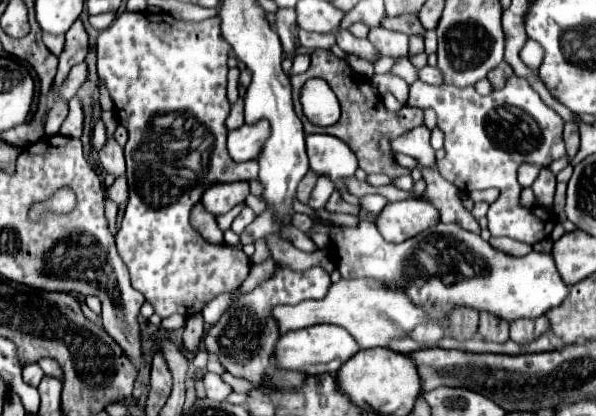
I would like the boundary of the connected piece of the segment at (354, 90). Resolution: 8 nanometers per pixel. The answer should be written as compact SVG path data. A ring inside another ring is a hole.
M315 49L315 51L311 53L311 67L309 67L305 73L301 73L301 75L291 75L291 85L293 85L295 111L297 111L299 119L303 121L303 127L305 127L305 133L307 133L307 135L311 135L311 133L327 133L327 135L339 137L339 139L345 141L345 143L351 147L351 151L357 155L359 167L361 167L367 175L371 175L371 173L385 173L385 175L389 175L389 177L399 177L399 175L403 175L403 173L409 173L409 169L399 167L399 165L393 161L391 155L387 157L387 155L383 155L383 153L379 151L379 137L381 137L383 133L387 133L389 139L395 139L395 137L399 137L401 133L411 131L411 129L415 129L417 125L423 125L423 111L421 111L421 109L403 107L403 109L399 111L399 115L391 115L391 113L385 109L381 97L377 97L377 95L373 93L369 79L361 79L359 73L355 73L343 59L335 57L329 49ZM313 77L325 79L325 81L329 83L329 87L333 89L333 93L337 95L339 103L341 103L341 119L339 119L339 123L335 123L335 125L331 125L331 127L317 127L317 125L309 123L309 119L305 117L305 113L303 113L303 109L301 109L301 101L299 101L299 99L301 99L301 89L303 89L303 85L305 85L305 81L309 81L309 79L313 79Z

